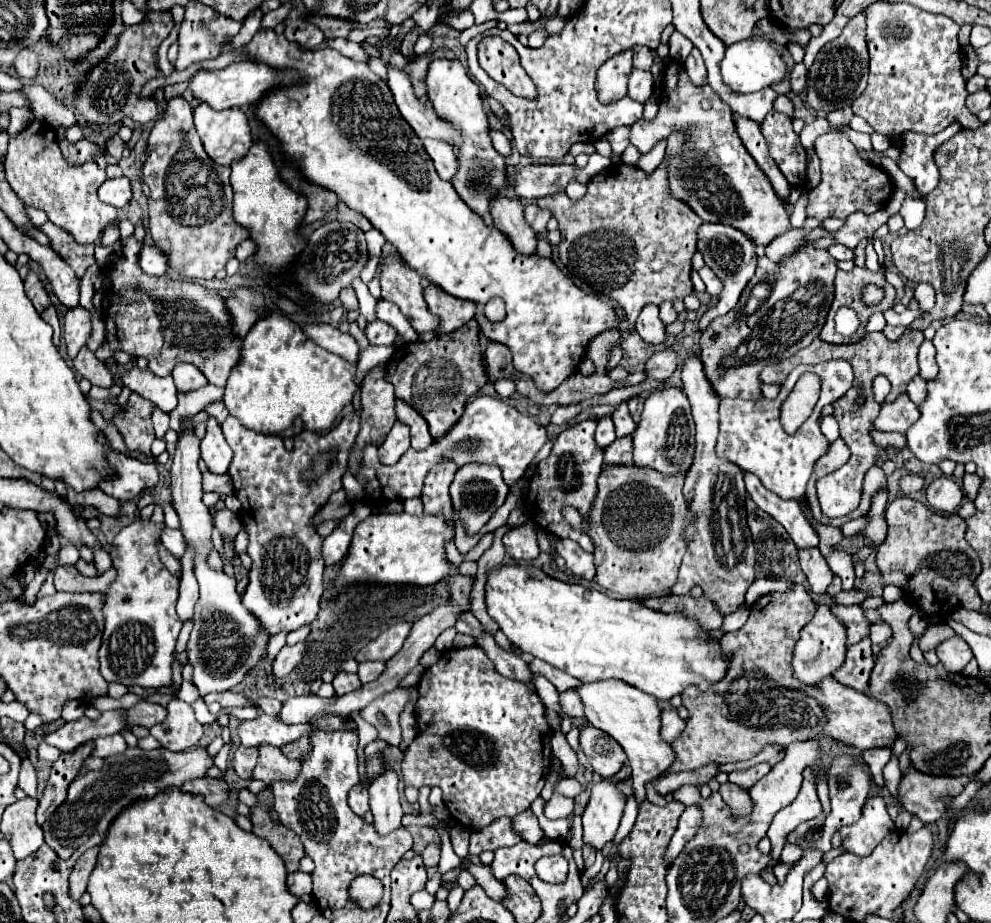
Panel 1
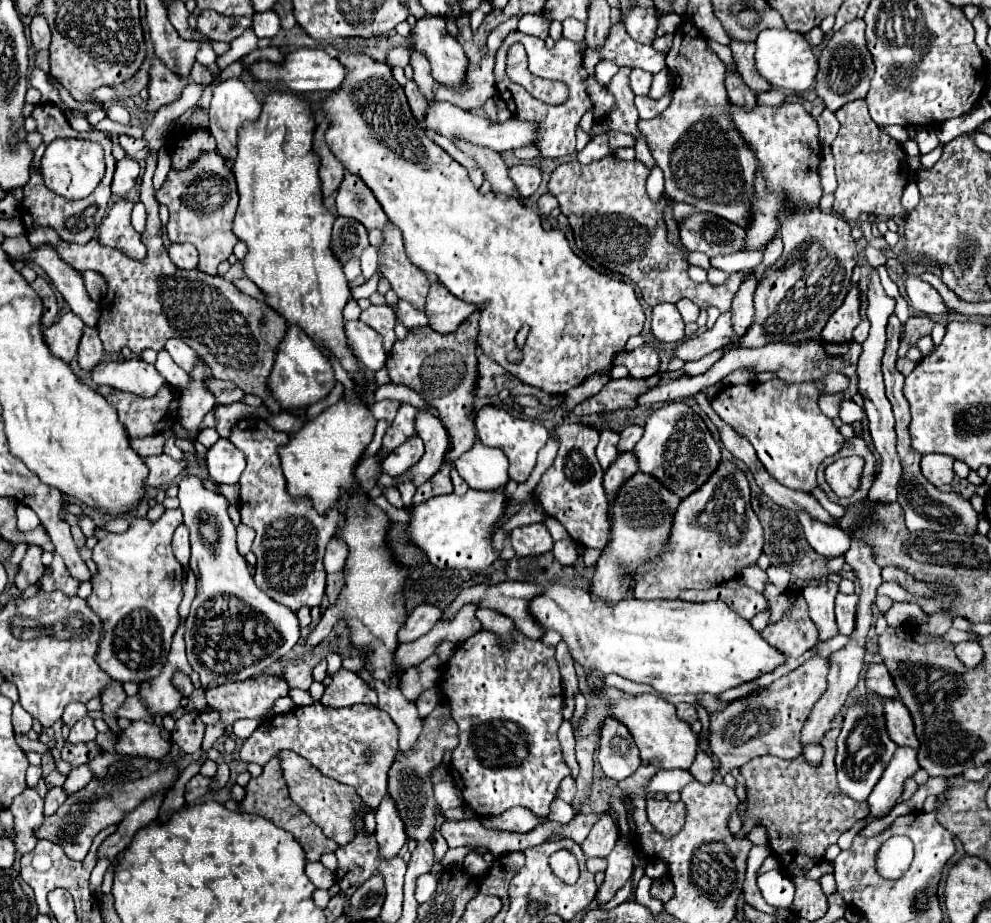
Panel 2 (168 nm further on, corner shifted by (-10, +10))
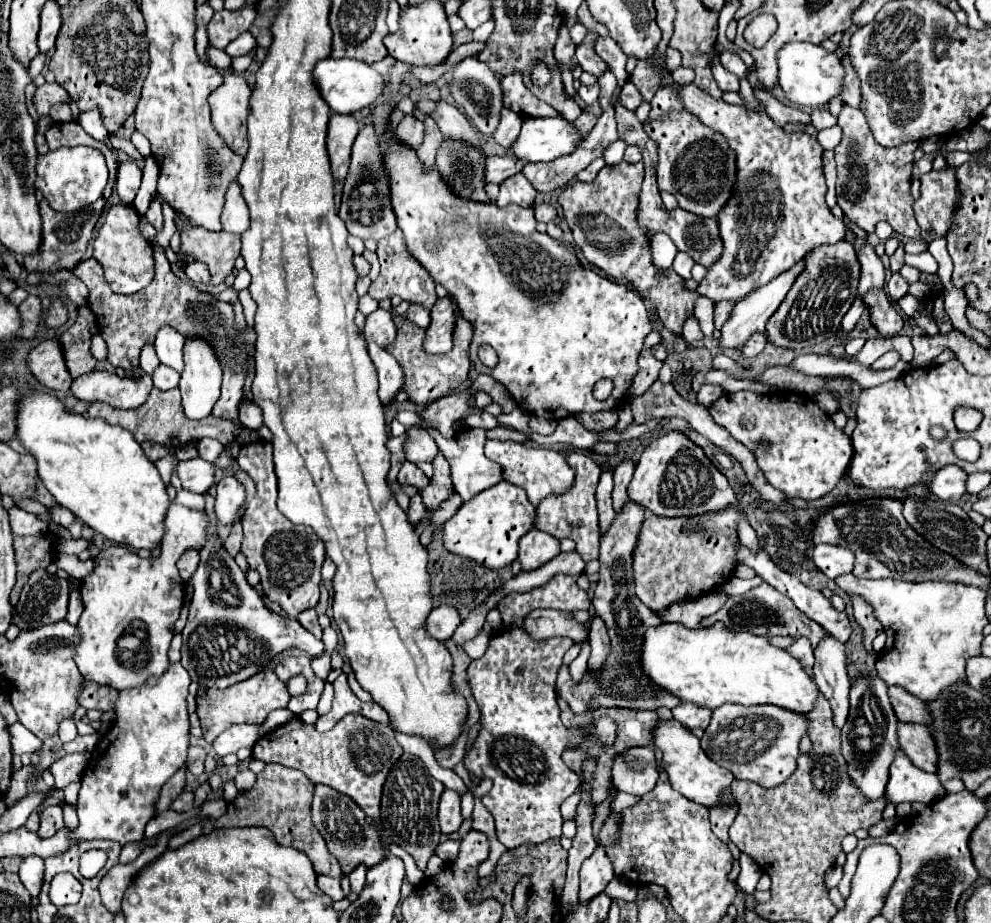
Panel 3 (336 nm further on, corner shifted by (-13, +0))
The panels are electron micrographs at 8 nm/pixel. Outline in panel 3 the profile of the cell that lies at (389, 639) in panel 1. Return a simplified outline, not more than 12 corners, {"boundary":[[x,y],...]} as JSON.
{"boundary":[[437,606],[427,618],[435,640],[451,638],[461,618],[453,606]]}

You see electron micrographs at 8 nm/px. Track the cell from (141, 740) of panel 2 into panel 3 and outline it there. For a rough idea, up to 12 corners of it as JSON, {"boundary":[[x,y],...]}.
{"boundary":[[177,662],[121,690],[71,844],[139,842],[189,750]]}

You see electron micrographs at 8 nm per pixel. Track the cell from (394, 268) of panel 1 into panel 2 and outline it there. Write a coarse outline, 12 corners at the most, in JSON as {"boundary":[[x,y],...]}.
{"boundary":[[384,228],[380,270],[392,290],[424,310],[430,284],[408,260],[402,232]]}

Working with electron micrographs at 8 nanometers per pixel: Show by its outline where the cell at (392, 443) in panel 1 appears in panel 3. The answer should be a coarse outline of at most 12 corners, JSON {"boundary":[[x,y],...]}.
{"boundary":[[411,462],[399,470],[397,482],[415,486],[419,492],[429,478]]}

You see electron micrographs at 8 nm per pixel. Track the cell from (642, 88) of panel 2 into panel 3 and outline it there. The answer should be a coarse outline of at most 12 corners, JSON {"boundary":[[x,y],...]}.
{"boundary":[[631,80],[621,88],[619,100],[627,110],[643,102]]}

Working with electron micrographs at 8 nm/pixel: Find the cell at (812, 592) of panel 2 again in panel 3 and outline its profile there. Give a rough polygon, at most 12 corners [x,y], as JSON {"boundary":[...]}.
{"boundary":[[831,636],[815,650],[813,674],[835,726],[849,714],[845,646]]}

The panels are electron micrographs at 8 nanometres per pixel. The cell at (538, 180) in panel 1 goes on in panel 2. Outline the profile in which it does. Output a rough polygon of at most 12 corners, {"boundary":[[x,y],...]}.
{"boundary":[[530,164],[512,166],[510,176],[522,196],[532,196],[542,170]]}

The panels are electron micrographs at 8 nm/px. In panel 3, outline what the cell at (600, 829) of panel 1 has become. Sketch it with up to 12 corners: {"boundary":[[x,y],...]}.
{"boundary":[[597,848],[581,866],[579,902],[613,880],[611,860]]}

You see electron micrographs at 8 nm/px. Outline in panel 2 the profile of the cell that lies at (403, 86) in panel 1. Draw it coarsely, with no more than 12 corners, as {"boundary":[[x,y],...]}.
{"boundary":[[432,100],[426,130],[496,152],[534,144],[536,126],[490,122]]}

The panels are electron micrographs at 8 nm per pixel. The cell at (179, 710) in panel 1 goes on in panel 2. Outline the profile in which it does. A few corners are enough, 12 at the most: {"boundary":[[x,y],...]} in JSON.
{"boundary":[[200,712],[176,720],[172,740],[188,754],[200,750],[206,724]]}

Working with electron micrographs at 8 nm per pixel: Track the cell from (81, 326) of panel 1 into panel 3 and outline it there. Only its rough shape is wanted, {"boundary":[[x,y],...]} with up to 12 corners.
{"boundary":[[55,338],[27,354],[33,378],[67,392],[73,382]]}

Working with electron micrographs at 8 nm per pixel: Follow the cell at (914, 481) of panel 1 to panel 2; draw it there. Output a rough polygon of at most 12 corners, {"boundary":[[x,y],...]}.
{"boundary":[[922,456],[922,474],[934,486],[952,482],[952,456]]}

